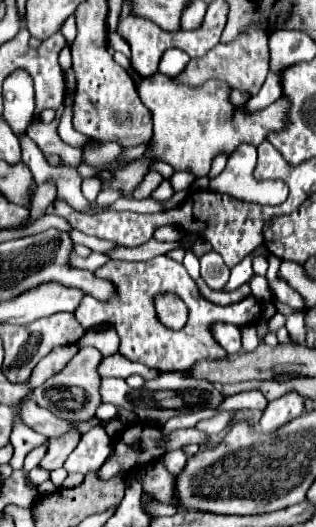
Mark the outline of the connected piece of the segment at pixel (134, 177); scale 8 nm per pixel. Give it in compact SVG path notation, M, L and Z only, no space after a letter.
M155 72L149 78L141 78L137 84L137 92L141 102L151 110L155 134L153 134L153 148L139 160L133 162L133 166L127 166L125 170L115 170L115 180L103 182L103 190L95 200L95 206L105 210L109 208L119 196L133 192L133 188L143 180L143 176L149 172L149 160L161 158L169 162L177 172L189 170L193 176L207 176L211 170L211 162L219 154L231 154L239 144L247 142L253 146L259 146L267 132L281 130L285 126L285 112L289 108L287 100L277 100L265 110L259 110L255 114L247 114L243 106L229 104L229 86L221 80L209 80L203 86L191 88L173 82L169 76Z

